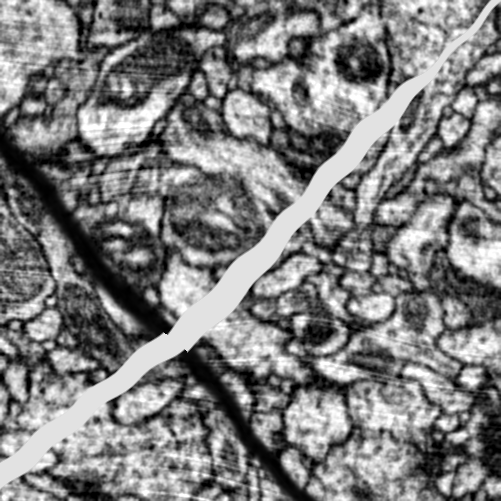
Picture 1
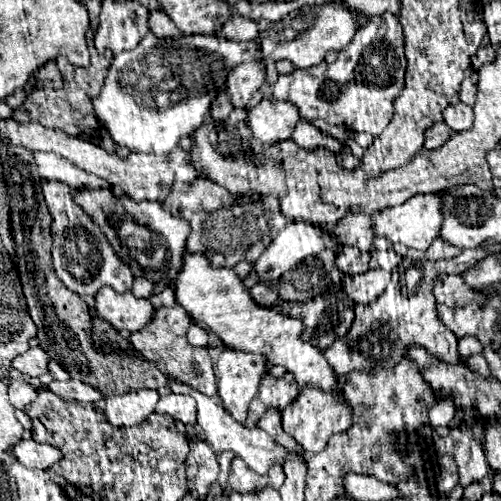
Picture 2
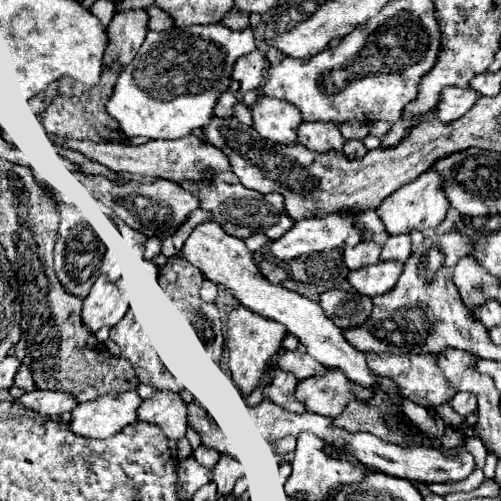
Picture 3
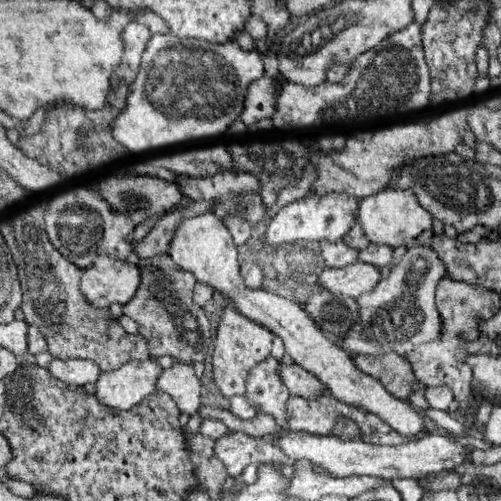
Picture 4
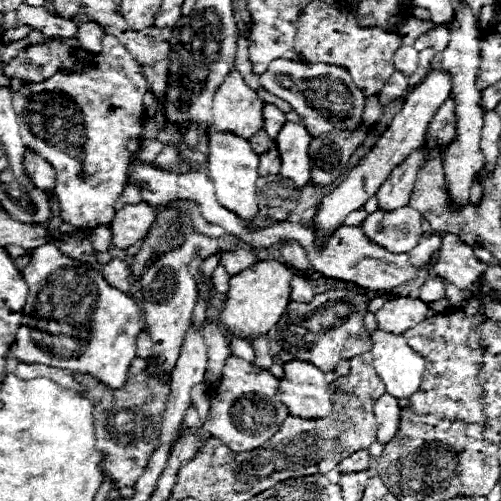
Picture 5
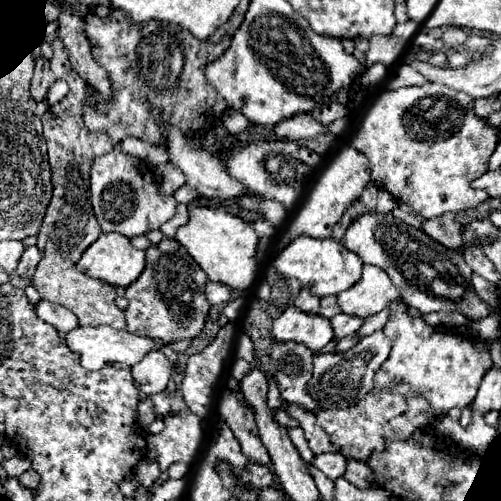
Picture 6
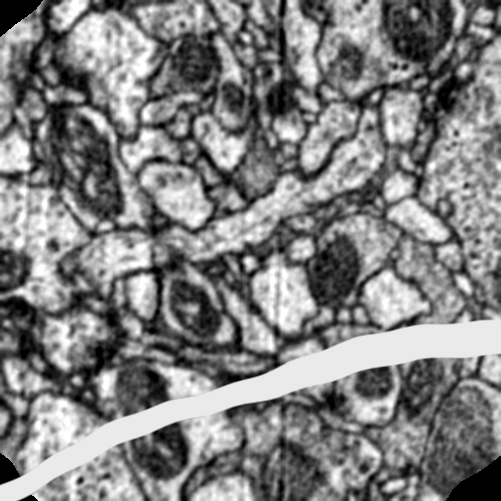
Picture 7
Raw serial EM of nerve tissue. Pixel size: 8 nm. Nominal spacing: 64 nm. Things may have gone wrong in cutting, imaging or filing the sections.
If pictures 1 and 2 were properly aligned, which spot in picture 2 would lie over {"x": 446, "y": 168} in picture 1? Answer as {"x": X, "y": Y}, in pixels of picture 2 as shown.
{"x": 456, "y": 159}

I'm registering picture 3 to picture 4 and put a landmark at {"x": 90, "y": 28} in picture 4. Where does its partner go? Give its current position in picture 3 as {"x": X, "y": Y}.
{"x": 89, "y": 23}

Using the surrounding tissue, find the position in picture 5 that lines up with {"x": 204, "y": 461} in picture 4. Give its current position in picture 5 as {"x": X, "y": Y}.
{"x": 472, "y": 294}

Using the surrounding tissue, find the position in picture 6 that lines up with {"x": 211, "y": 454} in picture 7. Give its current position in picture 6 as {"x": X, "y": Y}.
{"x": 235, "y": 50}

